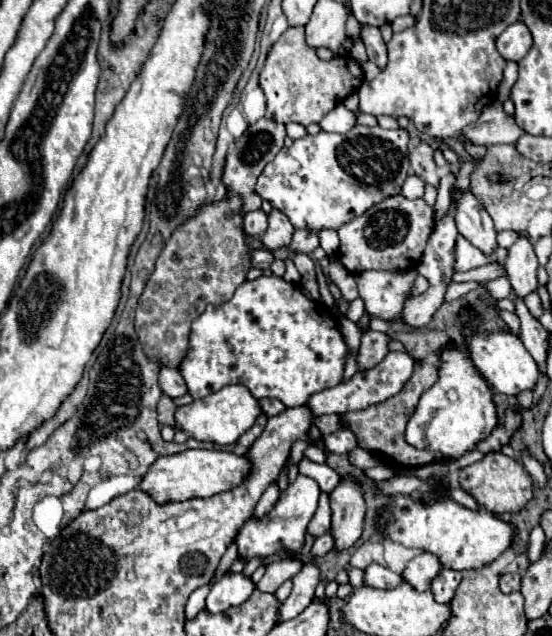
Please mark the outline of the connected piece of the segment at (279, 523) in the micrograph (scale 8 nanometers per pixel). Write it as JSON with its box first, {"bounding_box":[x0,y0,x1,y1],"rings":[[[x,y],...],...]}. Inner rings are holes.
{"bounding_box":[235,474,321,560],"rings":[[[299,474],[297,480],[287,486],[285,494],[279,498],[277,506],[267,514],[265,520],[261,520],[261,522],[247,520],[243,524],[243,528],[239,530],[239,534],[235,538],[237,546],[239,546],[239,558],[251,560],[253,556],[269,556],[269,554],[279,552],[281,548],[287,548],[291,552],[299,552],[303,548],[305,528],[317,510],[319,494],[321,494],[319,484],[313,478]]]}

